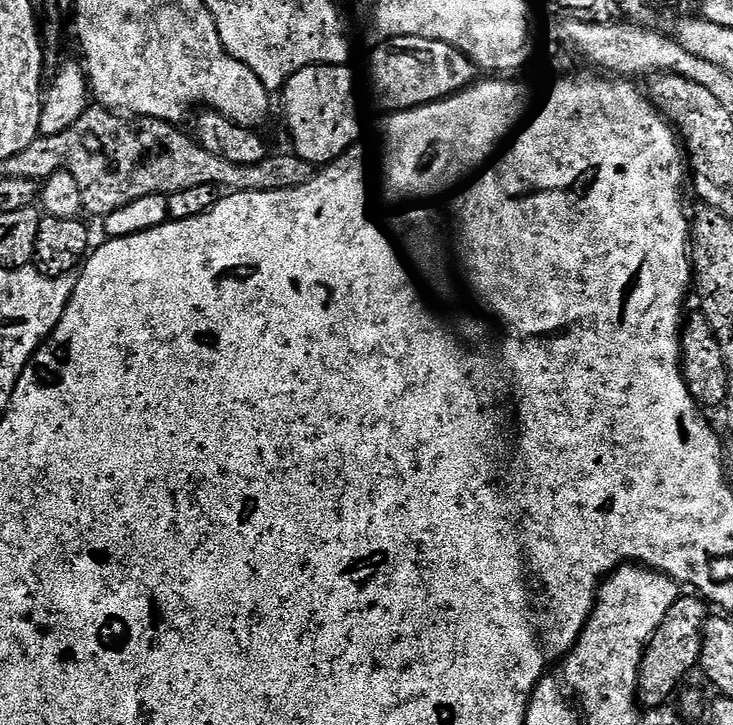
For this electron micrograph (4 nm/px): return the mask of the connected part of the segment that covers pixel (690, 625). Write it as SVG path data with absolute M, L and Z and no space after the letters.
M688 594L680 595L674 606L666 610L666 618L662 618L658 630L654 630L650 642L644 648L640 677L636 683L636 699L643 707L644 704L648 708L662 707L675 694L676 687L687 678L688 671L699 665L704 621L710 616L709 605L704 604L692 605Z

